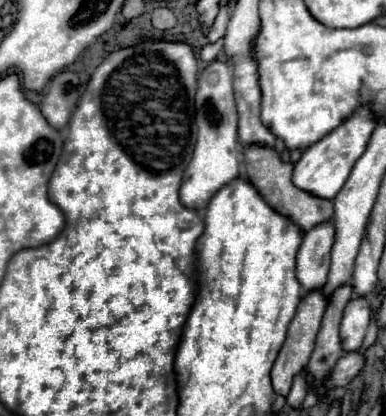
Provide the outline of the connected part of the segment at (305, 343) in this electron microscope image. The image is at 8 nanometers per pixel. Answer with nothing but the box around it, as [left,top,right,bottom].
[270,290,326,396]

